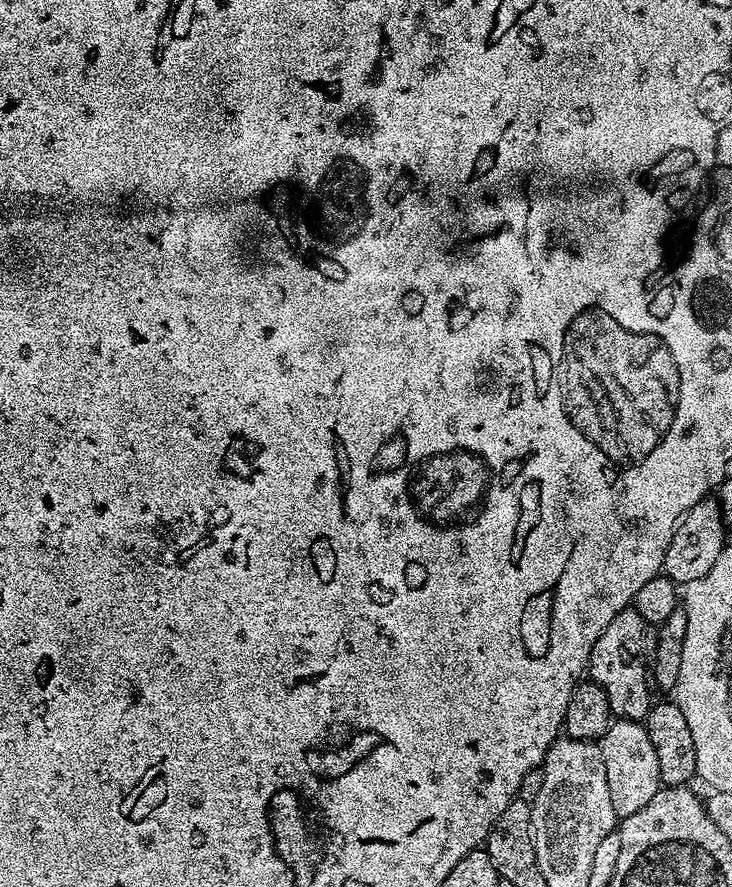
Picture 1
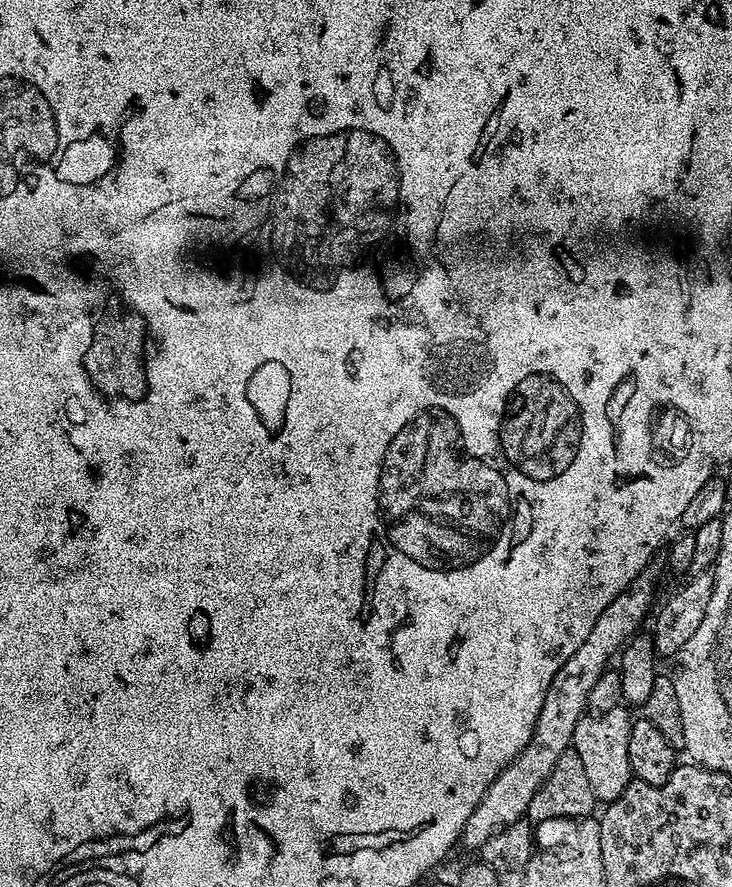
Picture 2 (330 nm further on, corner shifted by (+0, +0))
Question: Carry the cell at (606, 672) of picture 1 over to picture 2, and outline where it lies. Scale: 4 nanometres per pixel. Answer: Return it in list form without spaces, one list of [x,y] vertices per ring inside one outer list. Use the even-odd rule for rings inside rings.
[[[617,706],[599,714],[585,714],[581,716],[572,735],[572,748],[578,758],[582,758],[582,767],[586,769],[590,786],[600,802],[618,799],[622,790],[626,790],[626,786],[634,779],[628,757],[633,717],[628,716],[627,711],[627,707]]]

